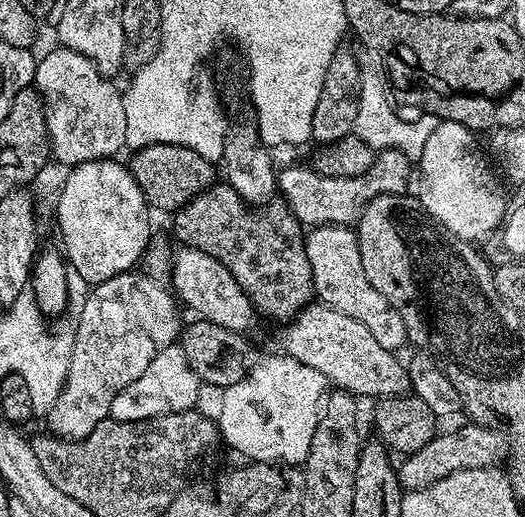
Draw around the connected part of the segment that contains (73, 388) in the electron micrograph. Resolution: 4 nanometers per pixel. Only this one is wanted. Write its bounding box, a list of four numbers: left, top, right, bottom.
[45,270,181,439]

